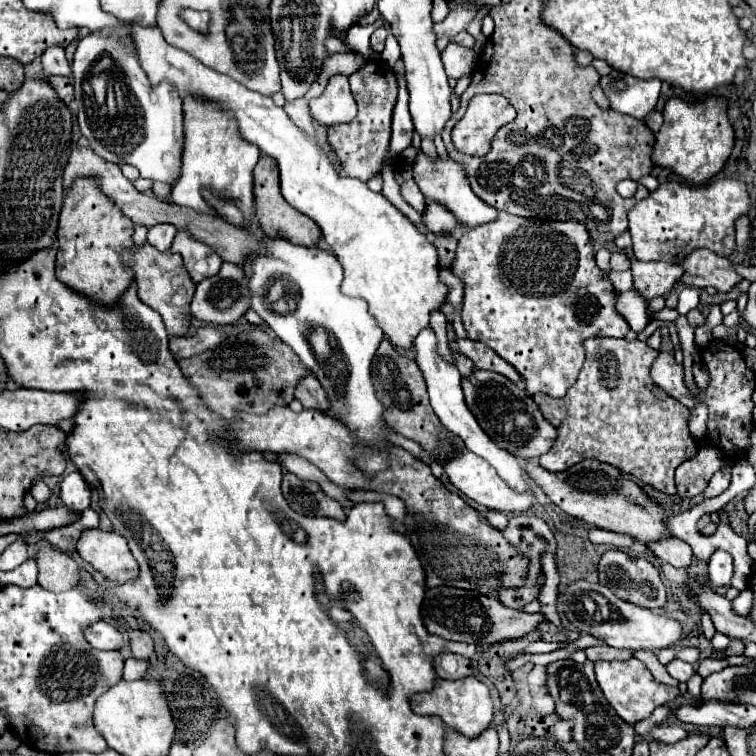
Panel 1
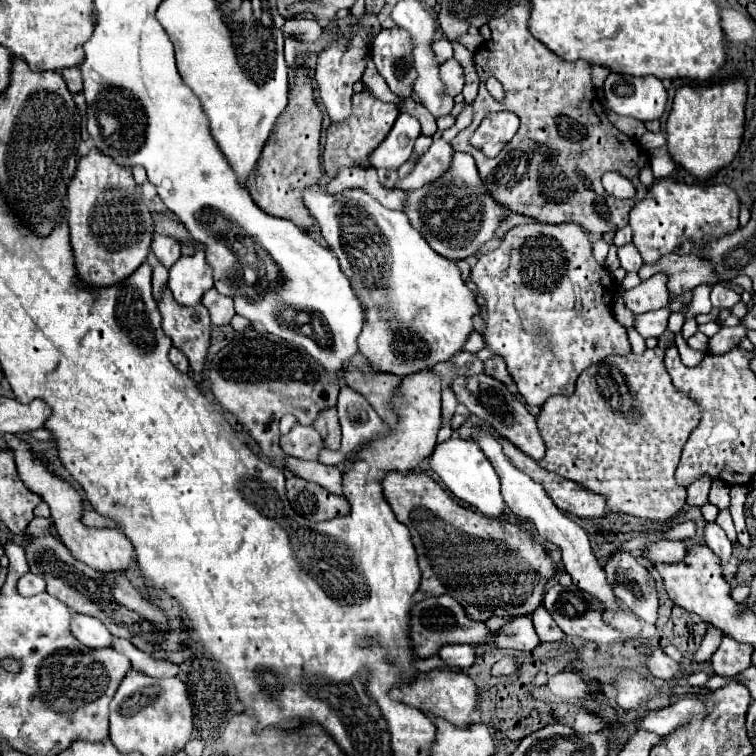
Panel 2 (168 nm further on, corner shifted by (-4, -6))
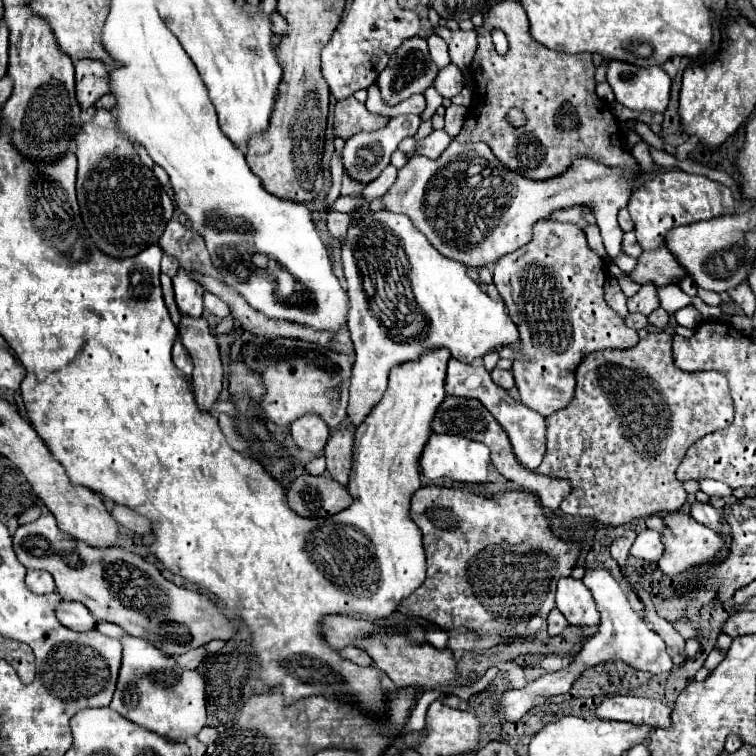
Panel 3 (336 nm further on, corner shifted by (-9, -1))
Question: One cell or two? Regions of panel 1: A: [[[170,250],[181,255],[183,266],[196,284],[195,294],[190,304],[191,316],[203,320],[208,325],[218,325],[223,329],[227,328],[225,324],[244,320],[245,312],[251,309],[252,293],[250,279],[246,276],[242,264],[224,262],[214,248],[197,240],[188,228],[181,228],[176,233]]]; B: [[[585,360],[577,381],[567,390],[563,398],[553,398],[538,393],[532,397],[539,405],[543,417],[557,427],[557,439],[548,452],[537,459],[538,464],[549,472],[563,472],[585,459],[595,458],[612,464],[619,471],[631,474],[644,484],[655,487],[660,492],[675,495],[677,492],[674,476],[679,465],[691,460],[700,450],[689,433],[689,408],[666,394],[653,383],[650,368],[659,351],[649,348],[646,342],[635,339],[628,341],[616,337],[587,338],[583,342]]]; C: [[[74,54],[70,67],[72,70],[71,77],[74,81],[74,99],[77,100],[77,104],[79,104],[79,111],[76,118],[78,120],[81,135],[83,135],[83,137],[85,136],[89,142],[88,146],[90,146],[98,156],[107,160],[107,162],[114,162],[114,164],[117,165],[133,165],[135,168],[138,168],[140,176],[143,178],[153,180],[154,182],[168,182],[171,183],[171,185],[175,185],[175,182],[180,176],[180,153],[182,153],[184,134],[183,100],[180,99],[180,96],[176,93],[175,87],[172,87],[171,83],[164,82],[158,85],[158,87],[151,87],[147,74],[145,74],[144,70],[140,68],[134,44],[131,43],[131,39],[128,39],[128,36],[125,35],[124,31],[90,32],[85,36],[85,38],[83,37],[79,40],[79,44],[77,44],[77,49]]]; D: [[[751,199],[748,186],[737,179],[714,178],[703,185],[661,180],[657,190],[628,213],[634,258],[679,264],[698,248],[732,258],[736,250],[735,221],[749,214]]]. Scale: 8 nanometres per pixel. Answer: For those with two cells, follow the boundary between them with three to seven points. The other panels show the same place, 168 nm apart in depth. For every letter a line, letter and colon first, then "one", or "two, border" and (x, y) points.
A: two, border (224, 262), (216, 274), (205, 277), (196, 285)
B: one
C: one
D: one

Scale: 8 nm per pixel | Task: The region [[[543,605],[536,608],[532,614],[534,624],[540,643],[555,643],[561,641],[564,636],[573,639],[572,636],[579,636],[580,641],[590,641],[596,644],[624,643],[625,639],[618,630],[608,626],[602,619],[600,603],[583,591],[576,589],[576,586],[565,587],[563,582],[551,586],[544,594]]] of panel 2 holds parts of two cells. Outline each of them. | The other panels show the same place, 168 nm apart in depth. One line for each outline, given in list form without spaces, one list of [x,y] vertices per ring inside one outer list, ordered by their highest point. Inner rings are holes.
[[[563,582],[551,586],[544,594],[542,601],[547,613],[555,620],[556,626],[562,631],[564,636],[573,639],[572,636],[579,636],[580,641],[590,641],[596,644],[624,643],[625,639],[618,630],[608,626],[602,619],[602,609],[600,603],[583,591],[576,589],[576,586],[565,587]]]
[[[544,606],[536,608],[535,612],[532,614],[532,622],[537,636],[539,636],[540,643],[555,643],[562,640],[562,631],[559,629],[559,626],[556,626],[555,620],[547,613]]]

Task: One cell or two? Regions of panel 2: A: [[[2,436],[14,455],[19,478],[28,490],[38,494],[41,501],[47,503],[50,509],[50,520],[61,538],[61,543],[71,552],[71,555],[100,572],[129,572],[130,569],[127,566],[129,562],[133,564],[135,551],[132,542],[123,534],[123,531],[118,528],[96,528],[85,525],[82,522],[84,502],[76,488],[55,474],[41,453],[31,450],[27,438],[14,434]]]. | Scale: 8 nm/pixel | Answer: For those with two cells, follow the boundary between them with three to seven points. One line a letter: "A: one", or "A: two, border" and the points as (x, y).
A: one

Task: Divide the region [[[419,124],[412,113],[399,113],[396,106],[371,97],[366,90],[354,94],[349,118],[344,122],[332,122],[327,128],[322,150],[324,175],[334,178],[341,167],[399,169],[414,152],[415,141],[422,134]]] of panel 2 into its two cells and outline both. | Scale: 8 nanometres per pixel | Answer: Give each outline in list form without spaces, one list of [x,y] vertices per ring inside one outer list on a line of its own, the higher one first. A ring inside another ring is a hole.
[[[366,90],[354,94],[349,118],[345,119],[344,122],[332,122],[327,128],[325,147],[322,150],[324,175],[334,178],[341,167],[370,168],[368,159],[371,151],[383,142],[398,116],[399,109],[396,109],[396,106],[371,97],[371,94],[367,93]]]
[[[399,113],[389,134],[371,151],[368,159],[370,167],[399,169],[409,161],[409,156],[414,152],[415,141],[422,134],[419,124],[412,113]]]

